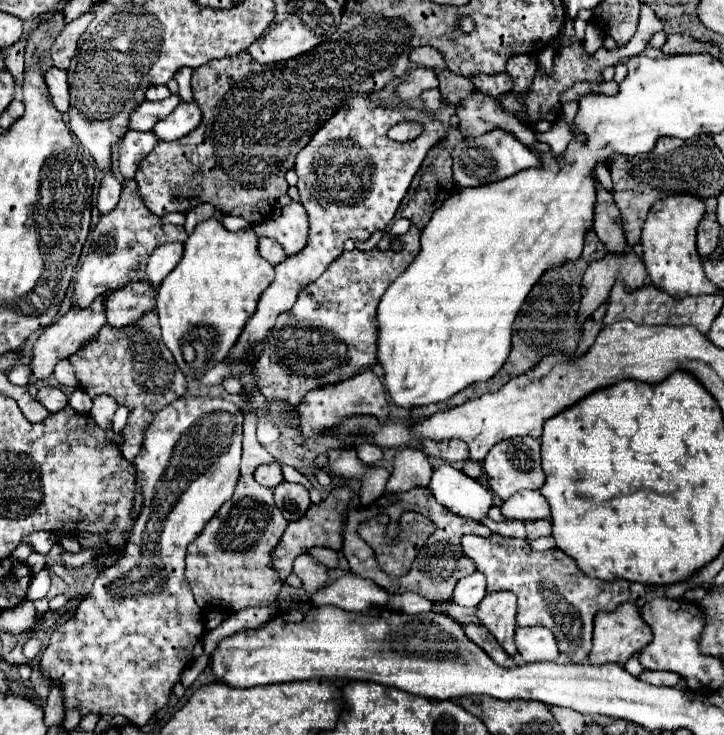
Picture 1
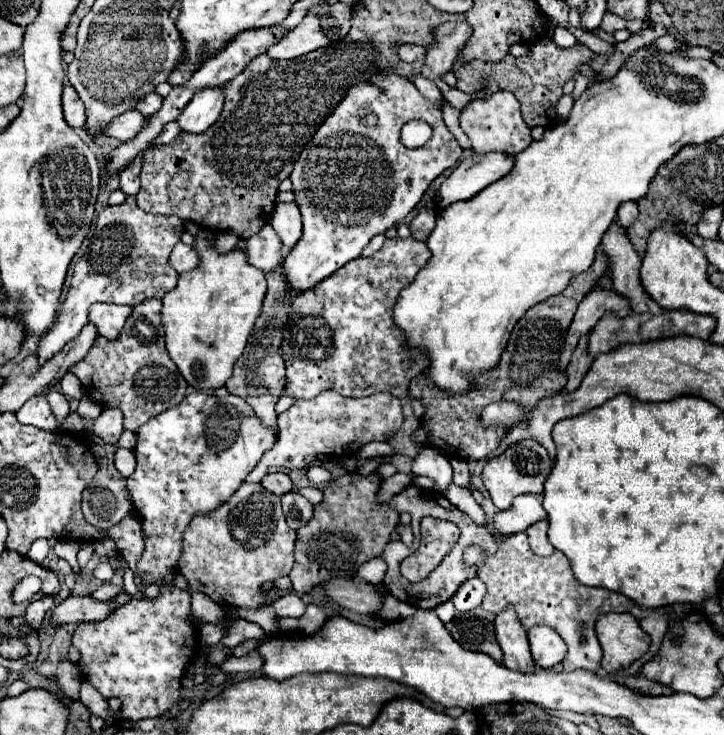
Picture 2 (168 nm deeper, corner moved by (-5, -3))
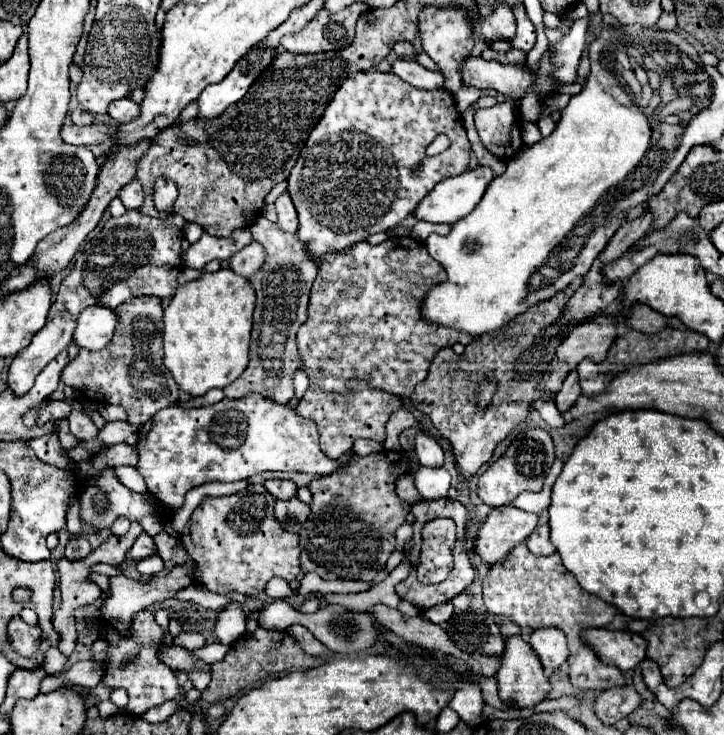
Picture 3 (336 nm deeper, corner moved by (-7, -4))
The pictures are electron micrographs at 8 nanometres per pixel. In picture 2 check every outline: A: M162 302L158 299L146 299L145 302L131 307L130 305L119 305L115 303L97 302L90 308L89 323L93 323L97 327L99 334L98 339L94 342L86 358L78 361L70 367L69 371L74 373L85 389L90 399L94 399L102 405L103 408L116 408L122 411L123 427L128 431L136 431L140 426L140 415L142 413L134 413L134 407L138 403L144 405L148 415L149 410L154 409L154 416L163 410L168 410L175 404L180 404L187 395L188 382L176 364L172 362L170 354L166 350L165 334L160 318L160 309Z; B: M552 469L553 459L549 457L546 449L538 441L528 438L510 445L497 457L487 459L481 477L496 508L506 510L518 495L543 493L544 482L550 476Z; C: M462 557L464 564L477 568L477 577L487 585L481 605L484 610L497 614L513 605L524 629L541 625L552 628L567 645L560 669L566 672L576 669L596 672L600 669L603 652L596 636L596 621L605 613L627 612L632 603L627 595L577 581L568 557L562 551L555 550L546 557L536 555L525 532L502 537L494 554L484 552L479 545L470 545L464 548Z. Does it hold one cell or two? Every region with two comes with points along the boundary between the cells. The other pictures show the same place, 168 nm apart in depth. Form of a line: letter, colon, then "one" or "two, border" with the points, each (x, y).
A: two, border (133, 307), (116, 336), (113, 338), (107, 338), (103, 335), (99, 336)
B: one
C: one

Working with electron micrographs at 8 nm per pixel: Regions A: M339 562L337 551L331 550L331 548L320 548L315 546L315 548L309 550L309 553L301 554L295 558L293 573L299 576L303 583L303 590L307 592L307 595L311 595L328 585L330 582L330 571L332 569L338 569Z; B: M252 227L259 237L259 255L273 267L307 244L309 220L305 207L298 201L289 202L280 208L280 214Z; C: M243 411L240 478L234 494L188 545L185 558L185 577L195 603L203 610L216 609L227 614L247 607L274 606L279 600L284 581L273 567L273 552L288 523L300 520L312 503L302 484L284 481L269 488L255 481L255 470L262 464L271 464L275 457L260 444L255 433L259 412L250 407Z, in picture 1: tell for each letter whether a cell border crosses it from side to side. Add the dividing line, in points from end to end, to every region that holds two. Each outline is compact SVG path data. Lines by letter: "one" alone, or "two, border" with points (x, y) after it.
A: two, border (308, 553), (319, 560), (330, 570)
B: two, border (259, 237), (263, 235), (272, 237), (288, 254)
C: two, border (272, 488), (274, 504), (288, 522)

